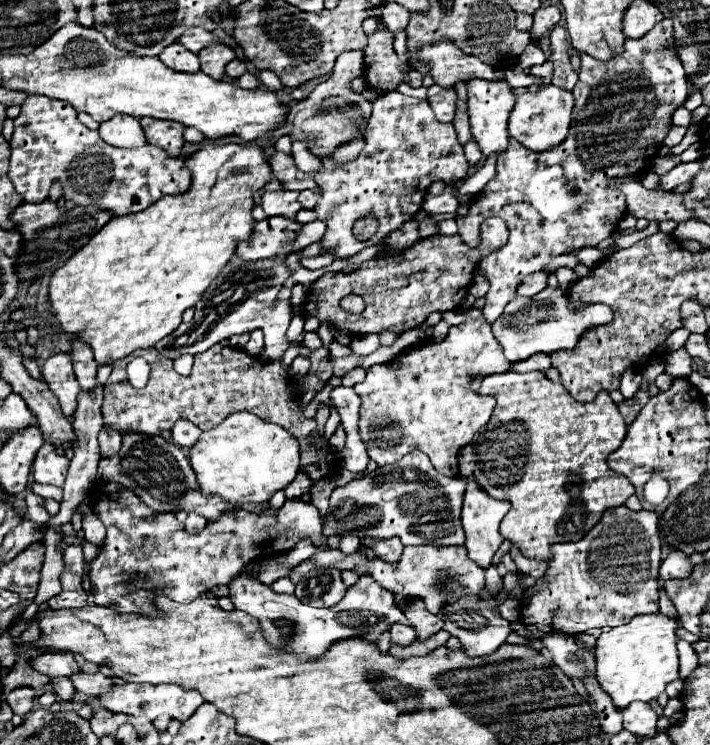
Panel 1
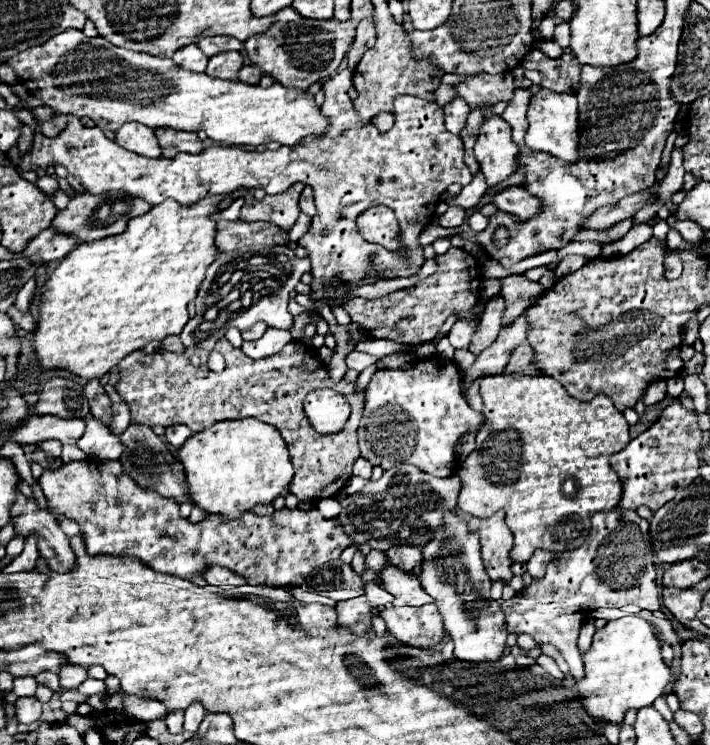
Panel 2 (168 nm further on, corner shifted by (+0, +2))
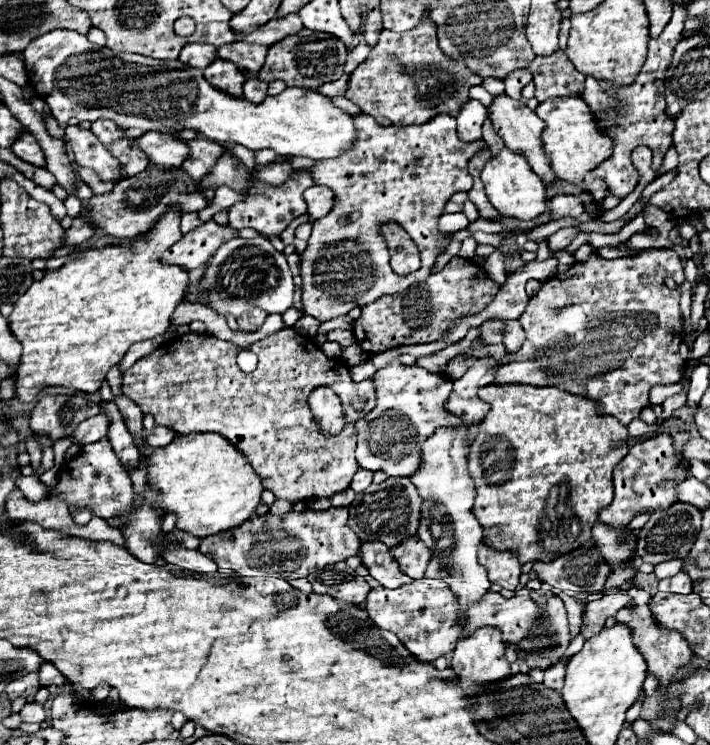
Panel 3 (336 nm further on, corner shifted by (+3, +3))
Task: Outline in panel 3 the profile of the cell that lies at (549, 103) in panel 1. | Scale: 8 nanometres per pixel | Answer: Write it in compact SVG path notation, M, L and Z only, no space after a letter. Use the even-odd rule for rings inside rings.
M554 97L546 99L536 107L536 115L546 123L546 129L542 131L542 147L550 159L554 175L560 179L580 183L584 191L590 191L594 201L600 203L602 197L606 197L606 185L600 179L594 179L590 171L602 163L602 159L610 157L610 139L594 127L594 117L590 115L590 109L580 97Z

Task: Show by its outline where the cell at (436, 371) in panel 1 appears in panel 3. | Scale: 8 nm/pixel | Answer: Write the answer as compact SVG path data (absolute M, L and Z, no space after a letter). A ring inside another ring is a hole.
M398 361L374 373L376 407L354 423L358 435L356 459L360 467L384 471L390 477L414 475L422 465L422 443L434 435L438 427L460 427L462 417L446 409L446 399L452 391L452 381L446 375L430 373L422 367L406 367Z

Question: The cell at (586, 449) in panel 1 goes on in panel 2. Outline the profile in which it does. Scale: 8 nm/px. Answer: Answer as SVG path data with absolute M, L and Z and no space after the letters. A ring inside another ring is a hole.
M487 376L481 380L481 398L485 400L485 424L479 432L481 436L493 436L493 448L475 448L475 452L469 454L461 476L461 512L487 518L497 510L505 510L507 526L515 536L509 554L513 562L527 562L537 548L551 552L579 548L589 534L591 516L601 510L613 510L621 500L621 480L609 466L609 458L631 440L627 420L617 412L609 396L597 394L591 402L583 404L571 398L567 390L549 376Z

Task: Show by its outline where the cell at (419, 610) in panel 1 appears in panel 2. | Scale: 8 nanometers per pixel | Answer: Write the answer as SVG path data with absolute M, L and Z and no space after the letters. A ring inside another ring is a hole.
M385 564L385 568L381 570L381 586L393 594L395 606L421 606L431 602L431 596L419 586L417 576L401 572L391 564Z

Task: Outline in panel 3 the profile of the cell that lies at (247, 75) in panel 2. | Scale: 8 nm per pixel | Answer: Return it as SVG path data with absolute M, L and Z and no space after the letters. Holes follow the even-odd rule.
M248 75L244 81L244 97L250 99L252 103L260 103L266 97L266 87L268 83L258 79L256 75Z

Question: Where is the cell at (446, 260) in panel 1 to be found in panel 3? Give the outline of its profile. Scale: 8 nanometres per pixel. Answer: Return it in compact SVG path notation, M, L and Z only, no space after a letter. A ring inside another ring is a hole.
M456 255L448 261L448 265L440 273L430 275L424 283L410 287L408 297L384 295L376 299L374 303L360 307L362 313L354 321L352 331L354 331L354 337L358 339L358 345L368 353L382 353L396 345L416 345L416 343L438 341L442 333L448 329L452 319L456 319L462 313L482 311L486 305L492 303L498 289L500 287L492 279L488 279L488 275L478 263Z

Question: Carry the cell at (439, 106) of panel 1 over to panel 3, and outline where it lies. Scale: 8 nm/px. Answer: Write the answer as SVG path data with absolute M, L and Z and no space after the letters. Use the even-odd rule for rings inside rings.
M468 101L460 107L458 115L456 115L456 123L458 123L458 137L462 141L476 141L482 137L480 127L486 119L486 107L480 101Z

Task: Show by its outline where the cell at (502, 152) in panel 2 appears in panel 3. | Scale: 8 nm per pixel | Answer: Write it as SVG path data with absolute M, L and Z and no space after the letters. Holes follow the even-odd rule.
M502 147L502 151L498 155L490 157L490 161L484 165L480 177L486 187L486 195L488 195L490 203L504 215L512 215L516 219L534 219L548 209L542 179L532 171L528 161L522 159L520 153L514 153L508 147Z

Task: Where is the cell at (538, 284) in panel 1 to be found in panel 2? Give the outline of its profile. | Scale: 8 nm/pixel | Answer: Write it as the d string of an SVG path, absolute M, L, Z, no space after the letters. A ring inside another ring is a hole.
M507 276L501 280L501 296L505 300L505 316L503 326L511 324L519 314L523 314L535 300L543 294L543 286L539 282L531 282L525 276Z

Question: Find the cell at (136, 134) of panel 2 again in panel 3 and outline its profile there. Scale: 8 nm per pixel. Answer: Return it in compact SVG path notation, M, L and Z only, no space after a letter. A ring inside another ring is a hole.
M148 131L136 137L136 145L148 155L150 165L160 167L180 167L188 155L188 147L184 143L172 139L168 133L158 131Z

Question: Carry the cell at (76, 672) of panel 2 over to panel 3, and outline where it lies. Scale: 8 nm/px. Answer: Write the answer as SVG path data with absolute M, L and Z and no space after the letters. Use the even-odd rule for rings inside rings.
M44 663L42 667L40 667L40 685L42 687L52 687L52 685L66 685L66 691L72 687L70 683L66 683L64 679L62 679L62 673L58 673L58 669L54 667L54 663Z

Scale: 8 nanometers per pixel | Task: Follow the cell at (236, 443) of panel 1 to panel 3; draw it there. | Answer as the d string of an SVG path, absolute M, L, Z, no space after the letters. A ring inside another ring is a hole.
M218 433L178 435L170 445L150 453L148 455L148 483L160 489L160 499L154 505L160 507L162 511L176 513L178 517L176 527L182 531L190 531L196 537L214 535L214 533L220 533L244 523L260 505L260 495L264 491L262 479L252 469L246 455Z

